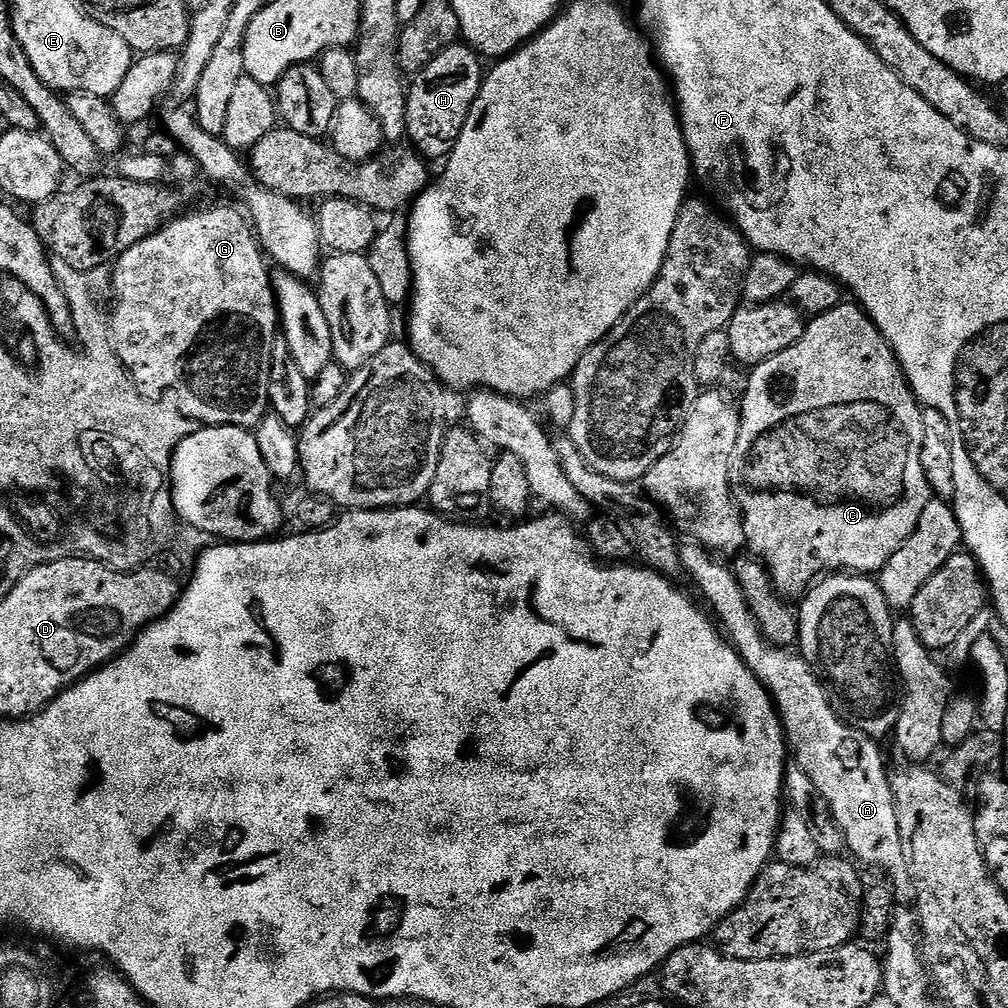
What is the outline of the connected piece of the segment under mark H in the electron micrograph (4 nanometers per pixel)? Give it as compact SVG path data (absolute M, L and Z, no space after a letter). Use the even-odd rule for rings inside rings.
M457 42L445 48L425 68L415 73L407 89L406 106L407 139L421 157L429 161L440 160L452 155L452 147L458 142L466 126L466 118L478 98L484 84L486 64L479 52L467 43ZM429 156L429 157L428 157ZM432 159L432 160L431 160Z

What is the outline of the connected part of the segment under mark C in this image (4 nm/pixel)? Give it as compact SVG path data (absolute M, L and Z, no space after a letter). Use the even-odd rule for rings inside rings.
M841 302L834 309L811 317L807 321L802 338L798 338L798 342L790 346L790 350L782 350L782 354L774 354L769 360L755 365L748 380L749 388L745 390L738 404L740 433L732 459L730 482L732 494L736 497L744 518L744 539L751 555L764 561L769 574L772 575L772 585L785 598L803 597L818 574L828 574L833 570L843 570L848 574L879 573L884 563L910 538L910 534L914 534L918 518L922 518L922 510L926 510L926 506L934 499L932 487L928 485L928 479L922 470L924 408L913 394L888 340L880 333L878 326L874 326L874 322L859 304Z

